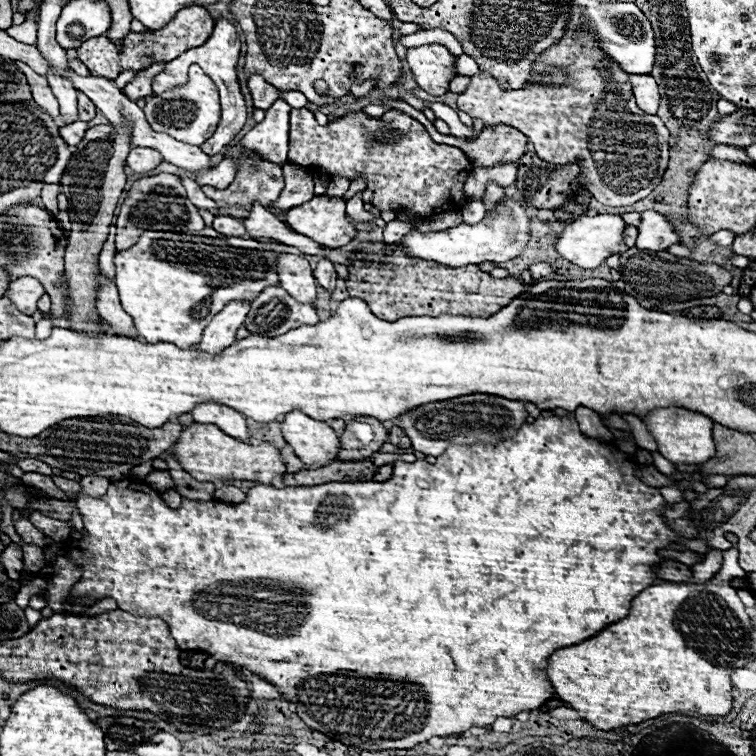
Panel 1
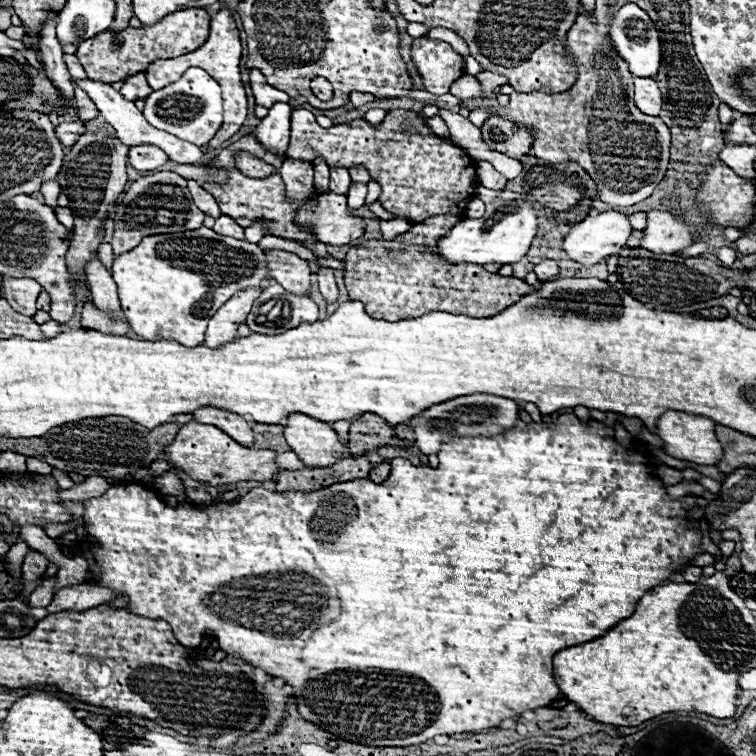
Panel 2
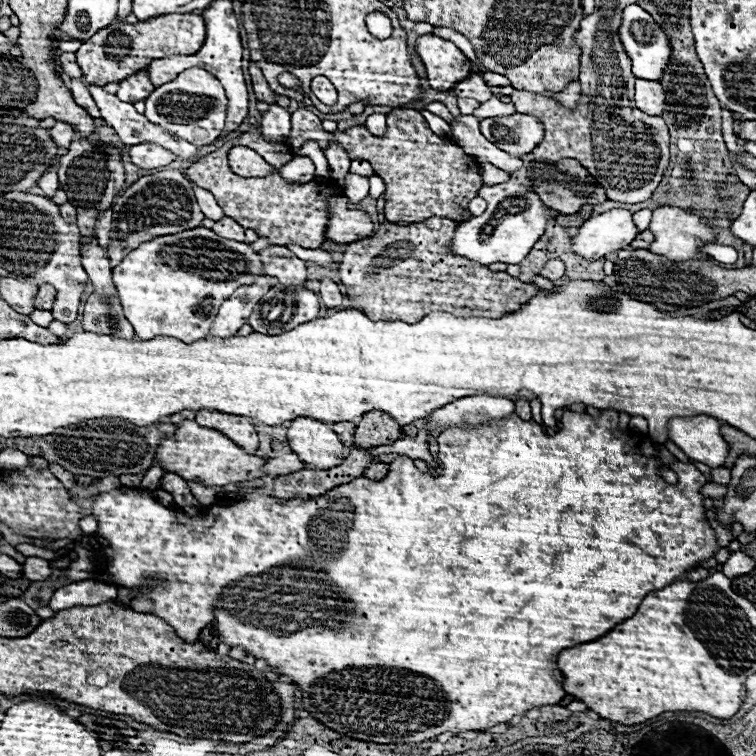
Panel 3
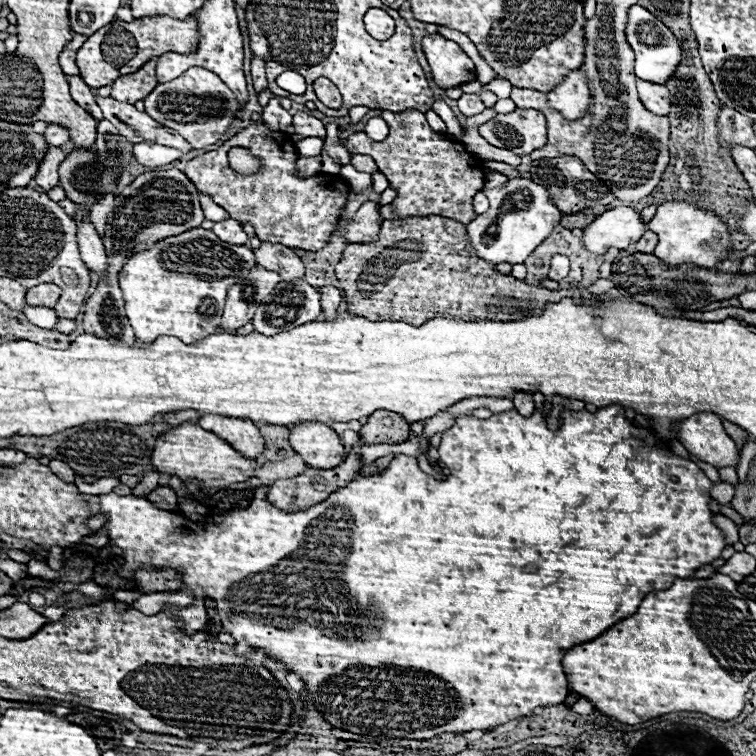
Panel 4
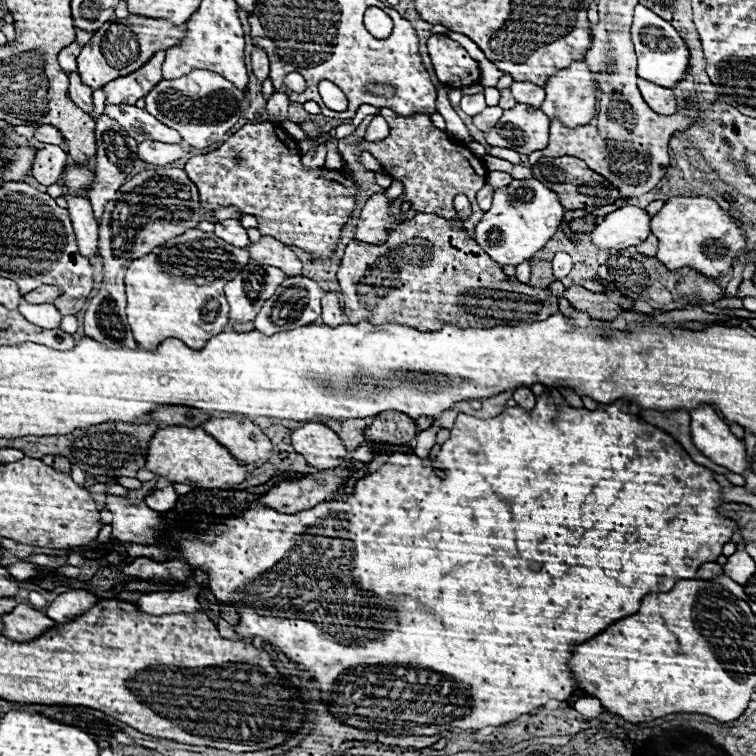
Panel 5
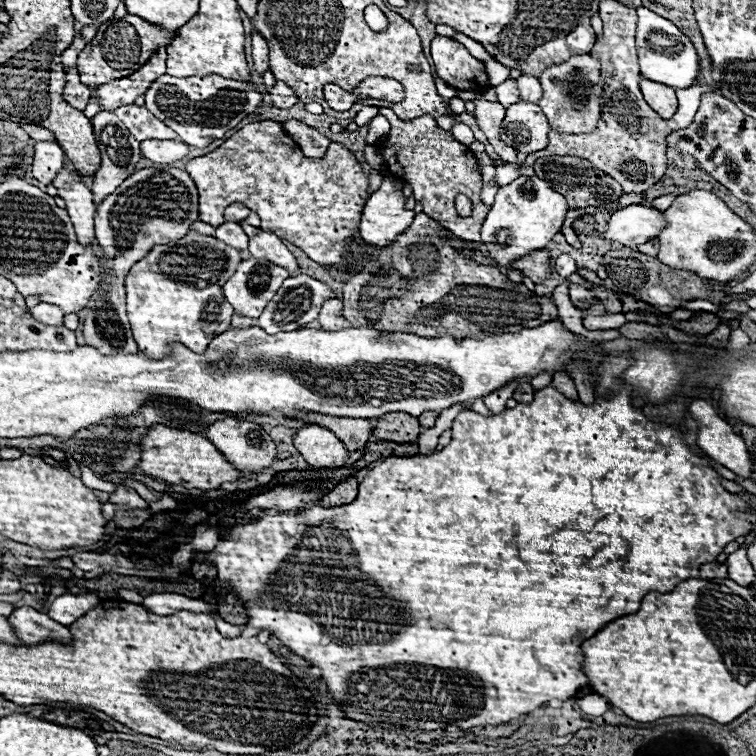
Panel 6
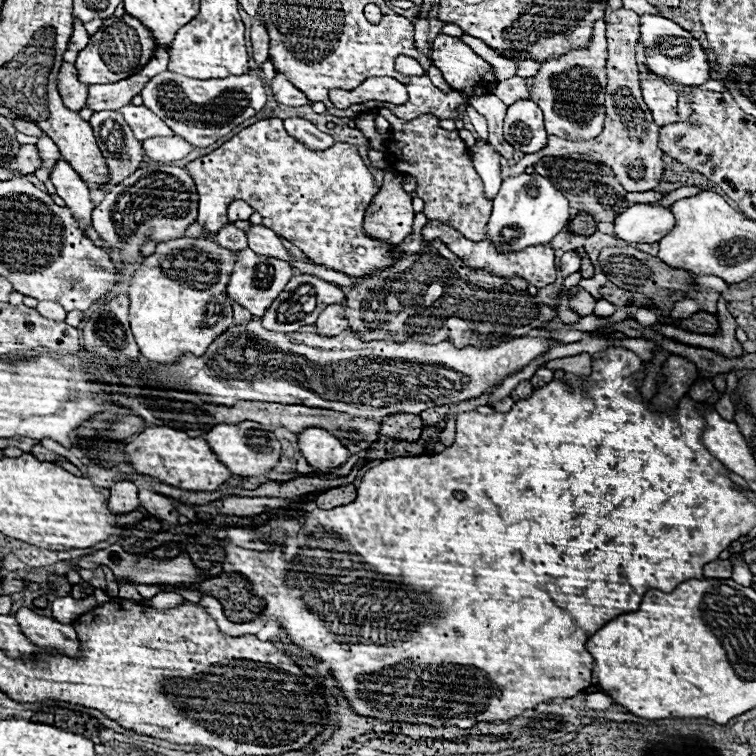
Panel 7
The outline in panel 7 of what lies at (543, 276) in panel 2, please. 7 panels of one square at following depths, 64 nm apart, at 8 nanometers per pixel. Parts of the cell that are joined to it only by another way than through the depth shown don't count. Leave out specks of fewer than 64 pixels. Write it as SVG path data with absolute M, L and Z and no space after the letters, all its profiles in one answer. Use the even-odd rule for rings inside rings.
M574 250L574 252L566 252L560 260L560 266L562 266L562 274L568 276L568 274L574 274L574 272L580 272L580 266L582 266L582 258L580 254Z

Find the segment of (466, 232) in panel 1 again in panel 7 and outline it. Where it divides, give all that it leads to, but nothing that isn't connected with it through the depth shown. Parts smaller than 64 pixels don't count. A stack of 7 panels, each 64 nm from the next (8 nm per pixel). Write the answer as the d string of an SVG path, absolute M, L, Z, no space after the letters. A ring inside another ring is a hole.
M518 174L502 180L488 220L488 240L502 252L524 250L526 246L550 242L570 220L568 200L556 190L550 178L540 174Z

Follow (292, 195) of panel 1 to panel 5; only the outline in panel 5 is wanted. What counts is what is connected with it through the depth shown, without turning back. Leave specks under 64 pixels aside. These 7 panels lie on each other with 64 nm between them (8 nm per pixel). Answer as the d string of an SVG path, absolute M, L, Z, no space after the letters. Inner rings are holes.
M320 144L302 156L302 164L306 168L320 168L324 166L324 160L326 160L326 144Z

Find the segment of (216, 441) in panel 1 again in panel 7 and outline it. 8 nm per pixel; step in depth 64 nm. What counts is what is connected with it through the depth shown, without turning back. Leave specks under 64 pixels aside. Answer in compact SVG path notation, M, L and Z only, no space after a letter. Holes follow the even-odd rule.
M154 426L140 432L132 442L124 446L124 454L128 456L134 472L160 480L162 484L170 484L182 490L198 490L198 492L214 492L220 484L230 478L230 472L224 464L220 464L210 450L204 438L190 438L186 432Z

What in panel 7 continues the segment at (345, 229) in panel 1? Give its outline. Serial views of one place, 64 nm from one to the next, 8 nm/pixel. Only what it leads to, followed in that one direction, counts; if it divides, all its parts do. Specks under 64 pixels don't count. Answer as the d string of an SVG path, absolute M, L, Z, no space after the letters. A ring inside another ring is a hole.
M386 172L384 184L368 208L364 230L366 234L398 246L408 234L412 234L414 210L412 194L402 188L400 174Z

